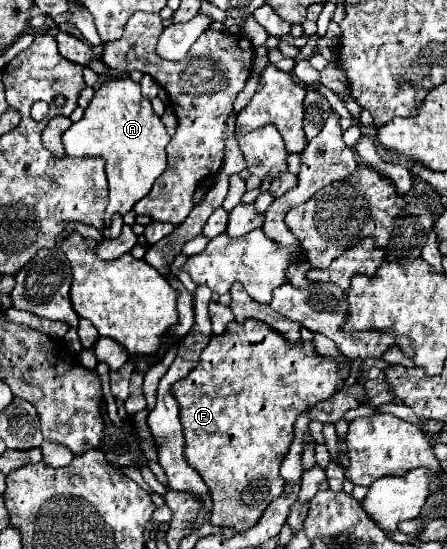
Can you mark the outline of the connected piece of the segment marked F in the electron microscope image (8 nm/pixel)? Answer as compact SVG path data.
M248 319L246 323L232 321L222 335L212 335L198 365L188 373L188 377L172 385L172 395L180 405L180 419L186 437L184 457L210 489L214 503L210 513L212 525L228 527L238 533L248 531L258 523L266 507L284 495L286 483L280 477L280 463L290 449L296 417L336 393L346 377L348 367L318 355L310 341L288 345L274 329L256 319Z

